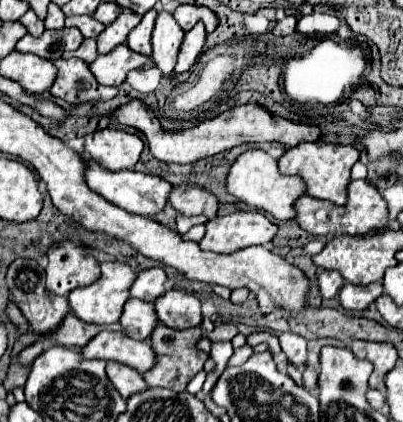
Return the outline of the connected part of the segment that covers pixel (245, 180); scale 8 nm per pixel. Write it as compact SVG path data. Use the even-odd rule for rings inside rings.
M251 149L245 151L243 155L237 157L233 163L229 177L227 177L227 191L235 195L239 201L249 203L249 205L259 205L263 211L271 213L277 221L289 221L295 219L295 201L307 193L307 185L299 177L285 177L277 169L277 161L261 151L261 149Z

